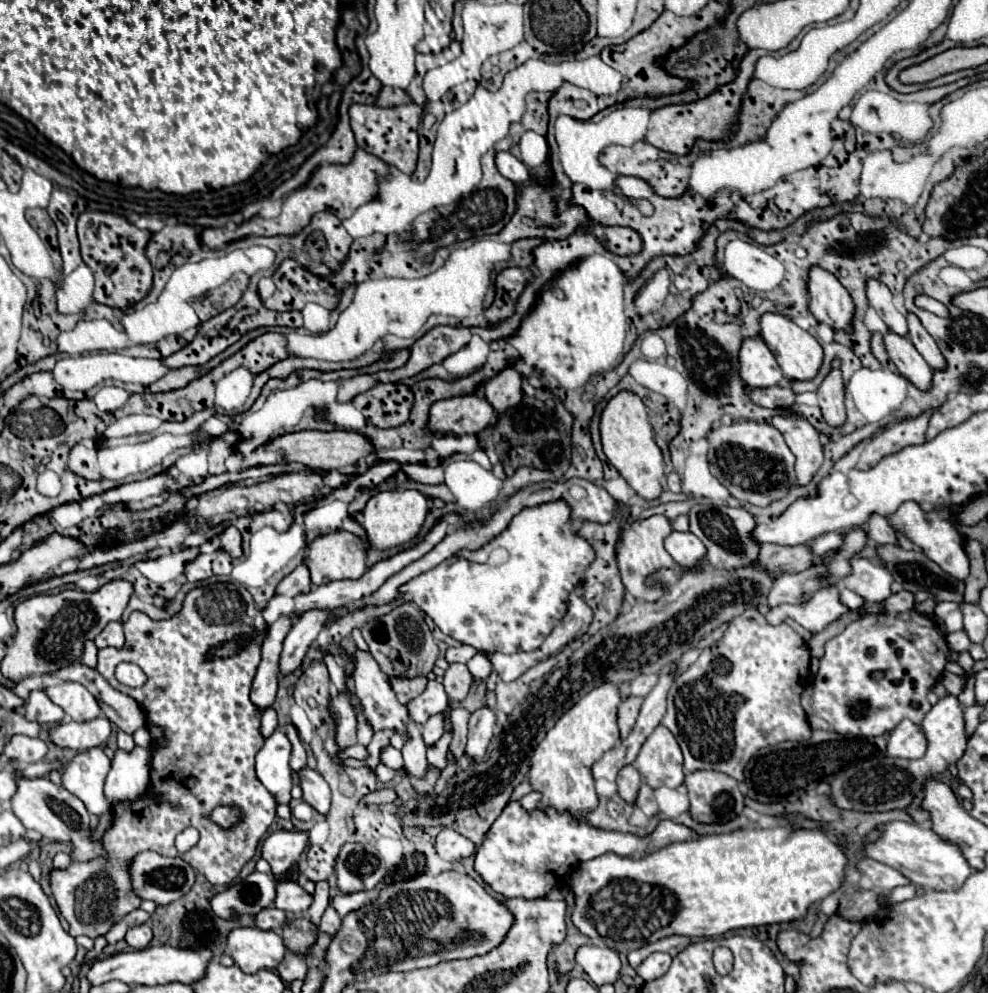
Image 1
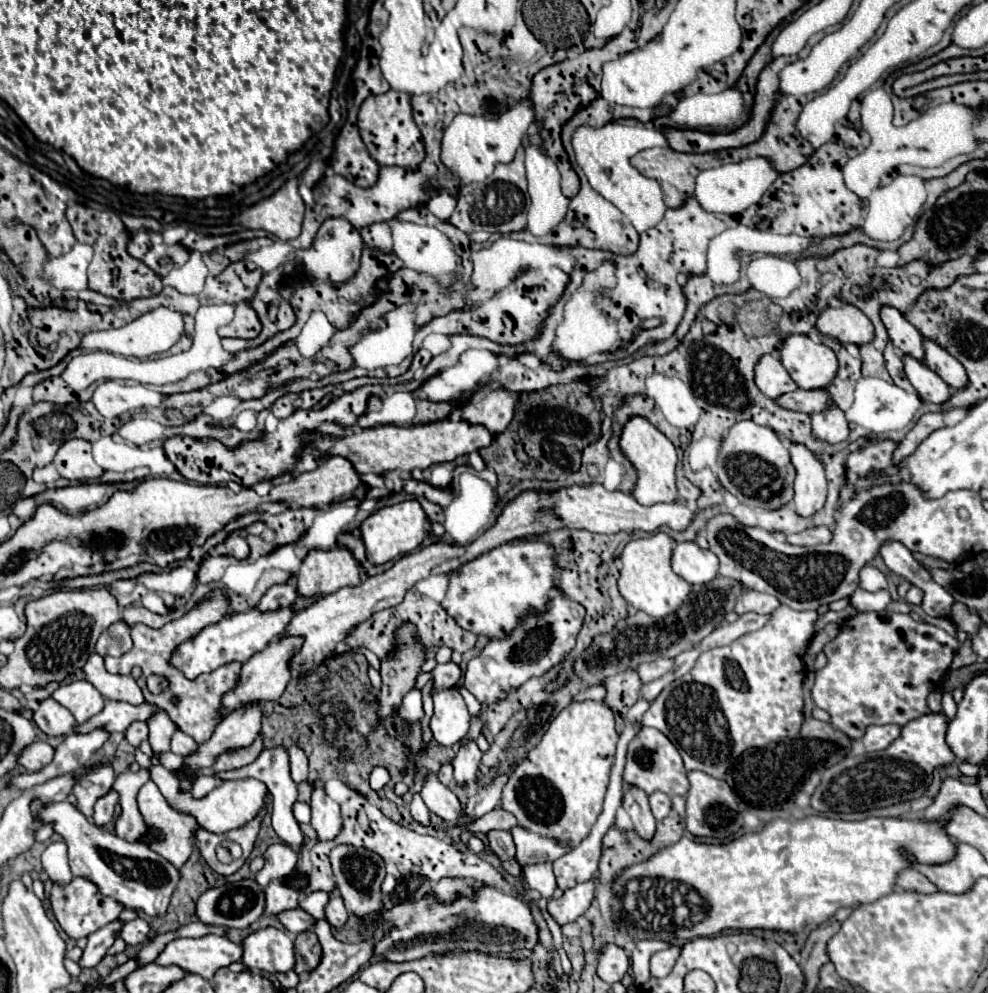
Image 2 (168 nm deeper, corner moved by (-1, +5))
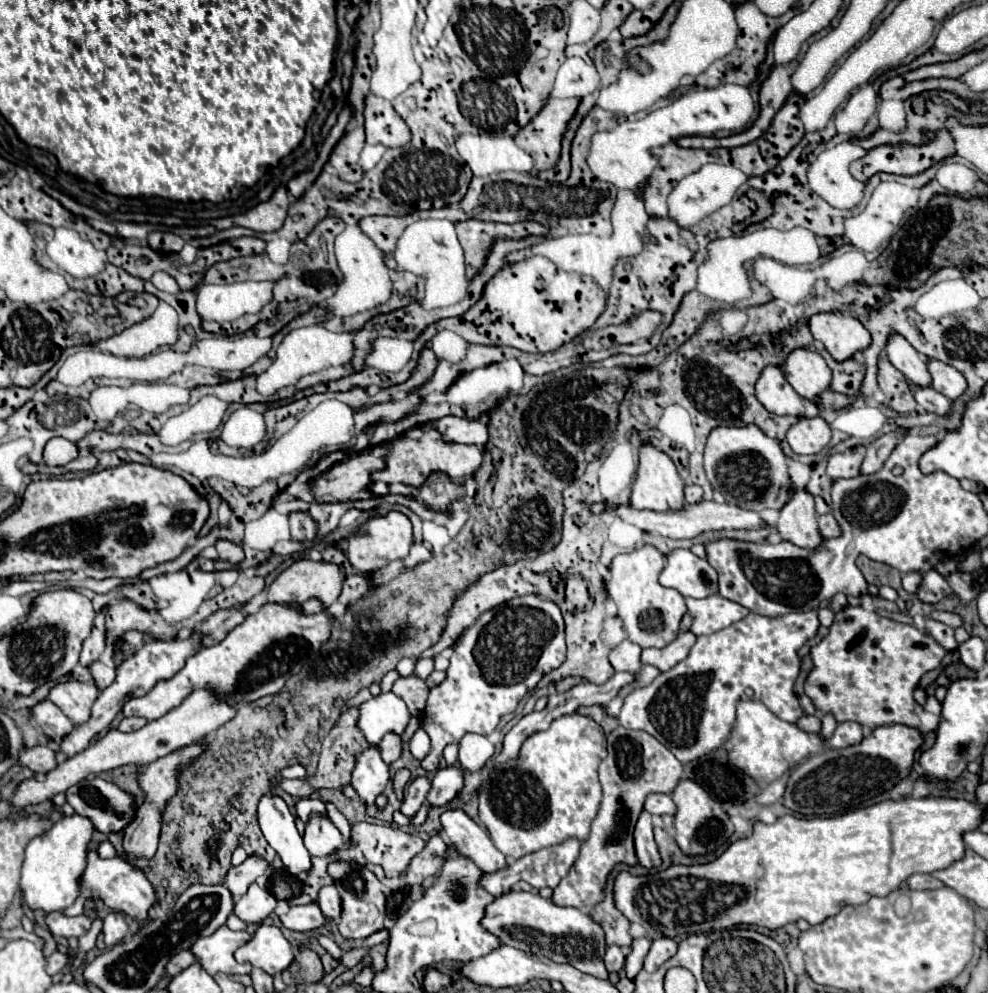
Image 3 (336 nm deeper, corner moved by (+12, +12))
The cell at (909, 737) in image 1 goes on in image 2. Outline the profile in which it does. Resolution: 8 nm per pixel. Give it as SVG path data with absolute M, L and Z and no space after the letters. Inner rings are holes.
M870 725L862 741L868 751L882 751L884 747L888 747L888 743L892 743L892 739L896 739L896 735L900 735L898 725Z

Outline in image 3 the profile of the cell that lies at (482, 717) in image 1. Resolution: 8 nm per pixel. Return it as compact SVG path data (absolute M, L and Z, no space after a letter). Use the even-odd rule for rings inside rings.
M455 762L453 766L445 766L443 770L437 770L433 774L427 800L431 806L445 806L461 792L461 788L463 788L463 768L459 762Z

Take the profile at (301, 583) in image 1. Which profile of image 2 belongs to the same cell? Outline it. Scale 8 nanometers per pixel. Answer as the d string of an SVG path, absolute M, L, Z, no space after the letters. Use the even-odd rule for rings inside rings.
M294 581L270 587L268 593L256 605L256 609L260 613L264 613L264 611L276 611L276 609L282 609L282 607L294 605L296 603L296 587L292 587L292 583Z

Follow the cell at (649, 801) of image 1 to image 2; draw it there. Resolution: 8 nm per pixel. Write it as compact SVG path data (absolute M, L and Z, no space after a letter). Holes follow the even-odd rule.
M656 791L656 793L650 795L650 807L652 807L654 817L660 821L660 819L668 817L668 813L672 811L672 799L668 795Z

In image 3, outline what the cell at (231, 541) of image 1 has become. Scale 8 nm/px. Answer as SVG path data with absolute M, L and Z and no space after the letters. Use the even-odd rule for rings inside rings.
M217 540L215 548L217 548L221 560L227 560L231 564L239 564L243 560L243 548L233 544L233 542L229 542L229 540Z

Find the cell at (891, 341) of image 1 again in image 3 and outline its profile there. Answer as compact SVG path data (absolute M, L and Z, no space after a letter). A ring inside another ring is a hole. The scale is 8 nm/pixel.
M909 384L913 398L917 400L919 408L927 410L927 412L935 412L935 414L947 414L951 408L951 400L947 400L947 396L943 396L941 392L935 392L935 388L927 386L927 388L915 388L915 384Z

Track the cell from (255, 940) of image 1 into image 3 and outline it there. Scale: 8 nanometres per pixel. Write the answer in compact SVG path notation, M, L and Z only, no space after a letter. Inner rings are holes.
M261 924L251 940L235 950L235 958L237 962L251 962L273 976L291 964L293 950L277 926Z

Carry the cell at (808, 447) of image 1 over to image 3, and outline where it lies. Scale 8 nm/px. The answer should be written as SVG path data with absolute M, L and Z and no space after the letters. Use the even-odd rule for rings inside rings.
M805 488L791 490L789 502L779 510L777 530L783 540L789 540L801 548L815 548L823 542L817 532L817 512L813 494Z

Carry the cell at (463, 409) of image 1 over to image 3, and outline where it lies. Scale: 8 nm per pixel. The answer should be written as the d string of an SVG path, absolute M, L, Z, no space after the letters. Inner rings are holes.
M433 426L425 430L421 440L411 440L403 434L383 444L383 448L389 450L389 454L385 454L383 458L387 460L387 468L383 468L383 472L375 472L375 476L371 478L381 480L385 484L403 482L403 484L419 486L435 470L449 474L455 482L465 482L465 476L469 472L475 472L481 464L481 450L475 448L475 444L447 444L447 440L443 440L443 436L439 436L439 432L435 432Z

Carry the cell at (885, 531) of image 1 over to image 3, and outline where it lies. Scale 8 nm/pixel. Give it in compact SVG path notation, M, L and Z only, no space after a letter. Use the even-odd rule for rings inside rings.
M927 570L921 572L921 584L917 590L917 598L923 604L937 604L939 600L943 600L945 596L951 596L951 588L945 582L945 578L937 572L937 570Z

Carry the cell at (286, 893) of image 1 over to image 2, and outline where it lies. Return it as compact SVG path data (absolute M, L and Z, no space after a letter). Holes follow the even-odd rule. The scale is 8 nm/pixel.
M274 881L264 889L266 895L266 907L264 907L264 915L278 915L282 911L288 909L296 909L298 907L298 891Z

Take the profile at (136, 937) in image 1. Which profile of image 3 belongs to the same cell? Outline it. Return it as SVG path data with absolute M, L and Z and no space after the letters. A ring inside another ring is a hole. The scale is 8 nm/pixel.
M111 912L105 916L103 920L103 936L105 936L105 944L107 946L115 946L117 942L121 942L129 932L129 926L125 922L125 914L121 912Z

